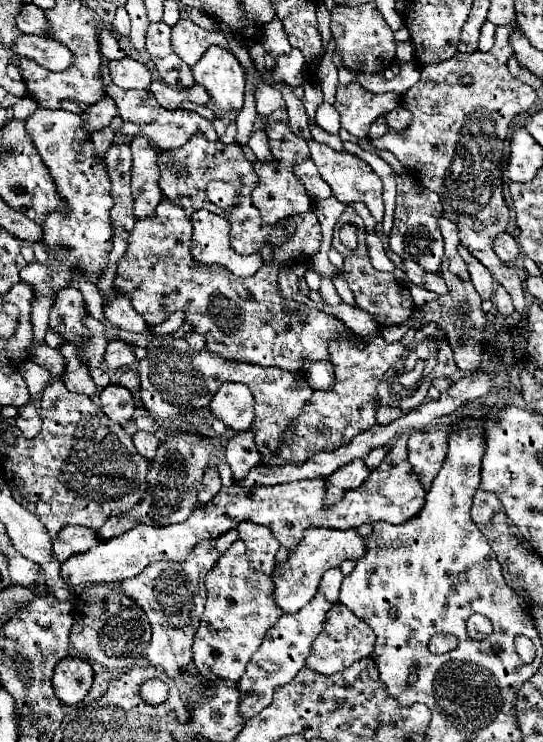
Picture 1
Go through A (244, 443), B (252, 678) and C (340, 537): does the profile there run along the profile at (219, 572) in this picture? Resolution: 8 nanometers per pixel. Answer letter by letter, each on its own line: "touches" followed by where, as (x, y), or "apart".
A: apart
B: touches (259, 646)
C: touches (272, 596)

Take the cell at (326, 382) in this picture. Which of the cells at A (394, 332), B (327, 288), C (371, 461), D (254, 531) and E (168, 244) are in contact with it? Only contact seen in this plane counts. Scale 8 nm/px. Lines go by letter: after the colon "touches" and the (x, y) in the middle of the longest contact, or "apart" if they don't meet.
A: apart
B: apart
C: apart
D: apart
E: touches (313, 361)

